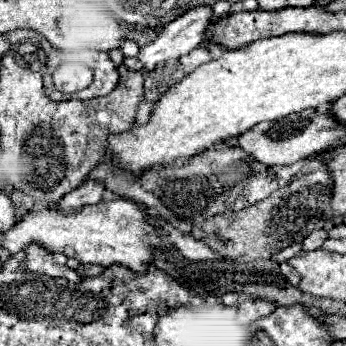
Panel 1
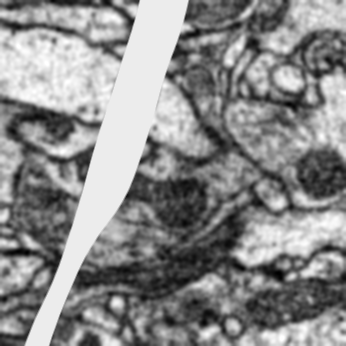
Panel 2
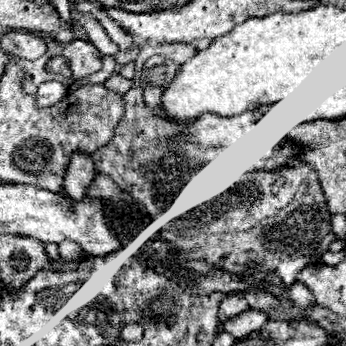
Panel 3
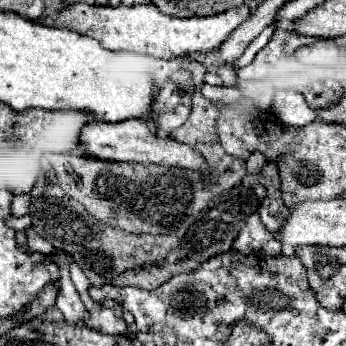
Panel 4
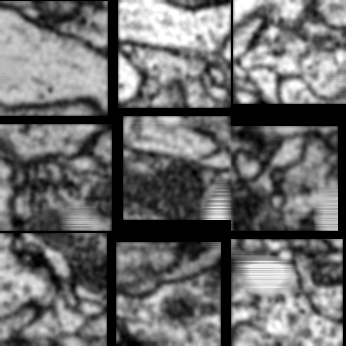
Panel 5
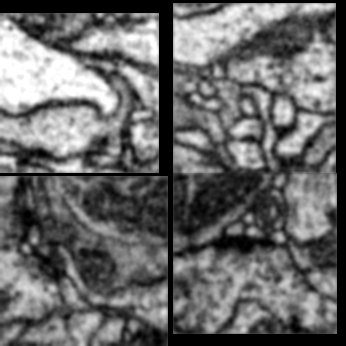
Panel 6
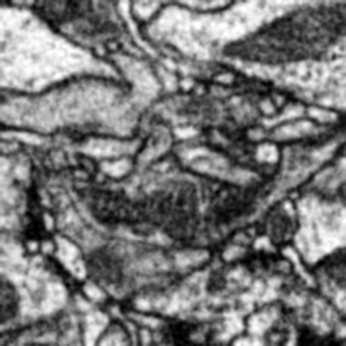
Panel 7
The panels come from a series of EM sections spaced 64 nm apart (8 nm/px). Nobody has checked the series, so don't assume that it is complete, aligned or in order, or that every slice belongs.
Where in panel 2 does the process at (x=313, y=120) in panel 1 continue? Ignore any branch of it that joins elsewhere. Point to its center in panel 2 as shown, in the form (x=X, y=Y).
(x=63, y=139)

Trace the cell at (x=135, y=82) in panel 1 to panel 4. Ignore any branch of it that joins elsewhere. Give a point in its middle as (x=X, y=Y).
(x=316, y=162)

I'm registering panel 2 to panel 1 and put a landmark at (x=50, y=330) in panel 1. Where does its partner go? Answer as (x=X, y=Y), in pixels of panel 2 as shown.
(x=302, y=332)

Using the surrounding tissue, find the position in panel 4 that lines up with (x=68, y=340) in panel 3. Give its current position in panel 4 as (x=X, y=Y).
(x=279, y=337)

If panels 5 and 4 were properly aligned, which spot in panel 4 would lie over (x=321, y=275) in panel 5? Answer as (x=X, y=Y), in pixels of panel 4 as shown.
(x=325, y=267)

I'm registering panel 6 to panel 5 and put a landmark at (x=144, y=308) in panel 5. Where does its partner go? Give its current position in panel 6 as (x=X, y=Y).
(x=148, y=300)

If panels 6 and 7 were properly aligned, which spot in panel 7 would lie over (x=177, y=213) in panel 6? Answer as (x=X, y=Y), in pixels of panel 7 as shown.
(x=187, y=225)

